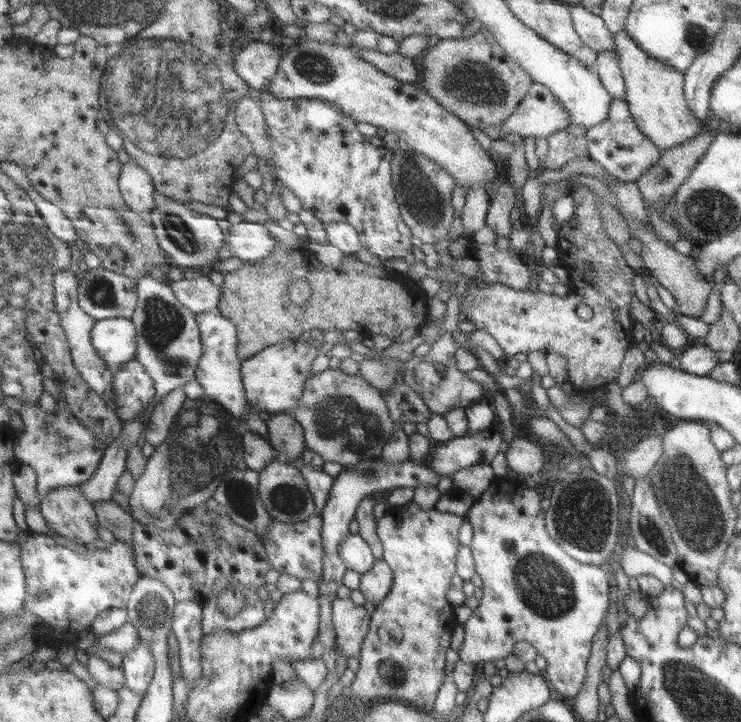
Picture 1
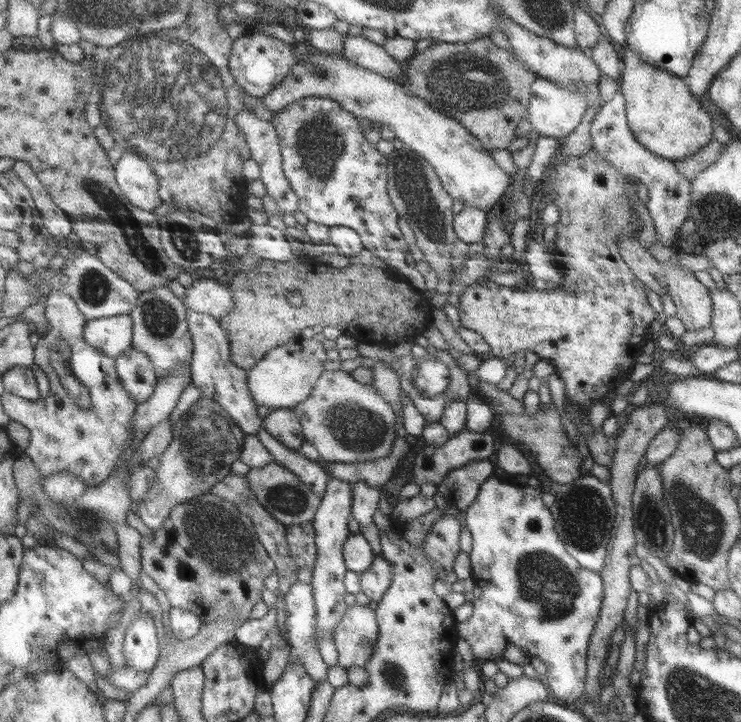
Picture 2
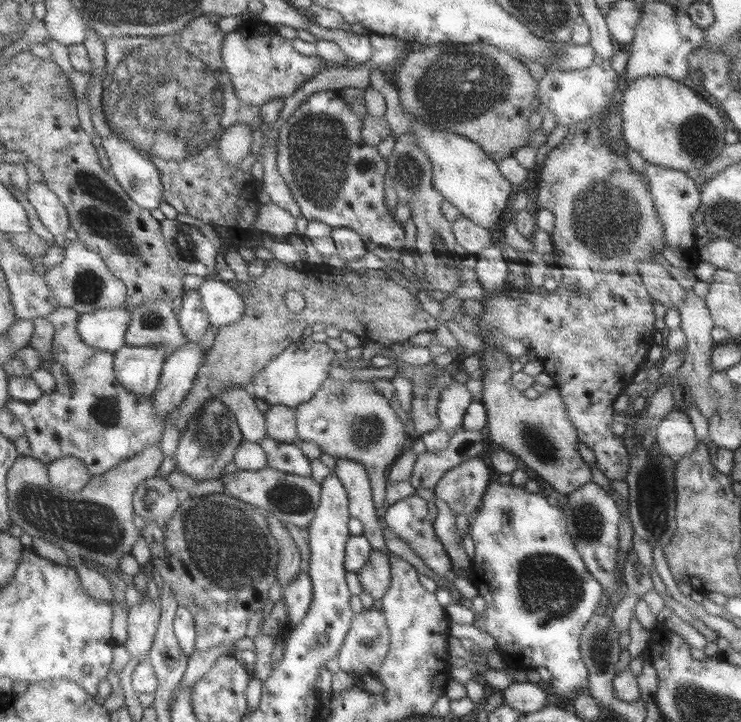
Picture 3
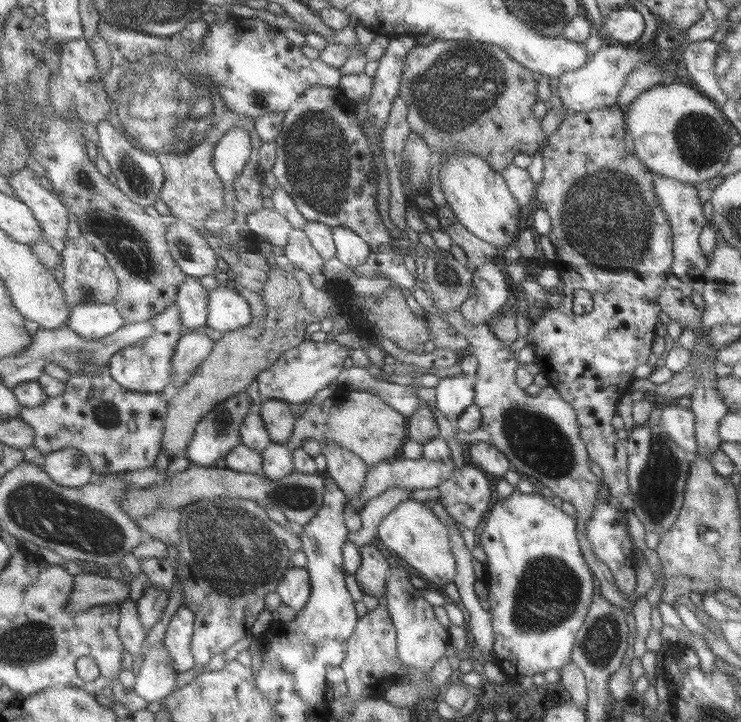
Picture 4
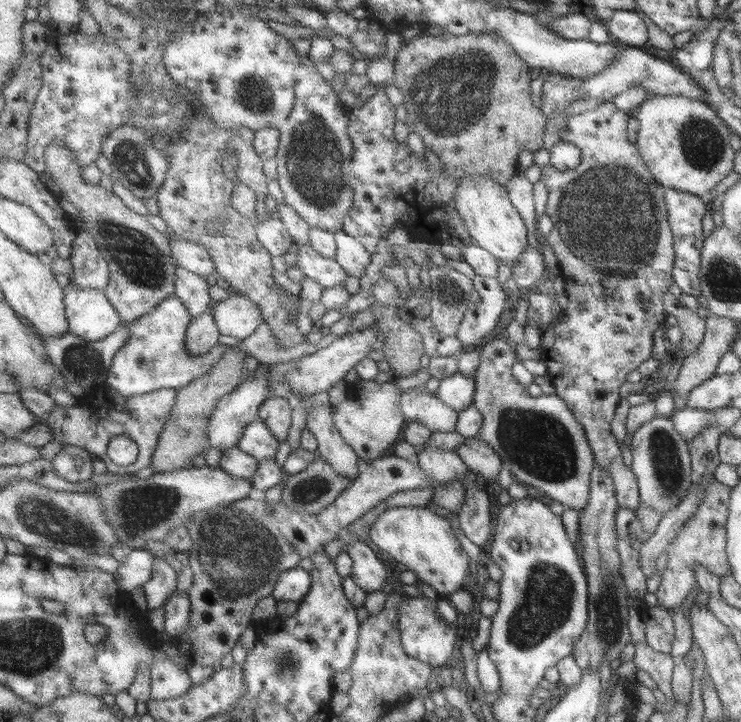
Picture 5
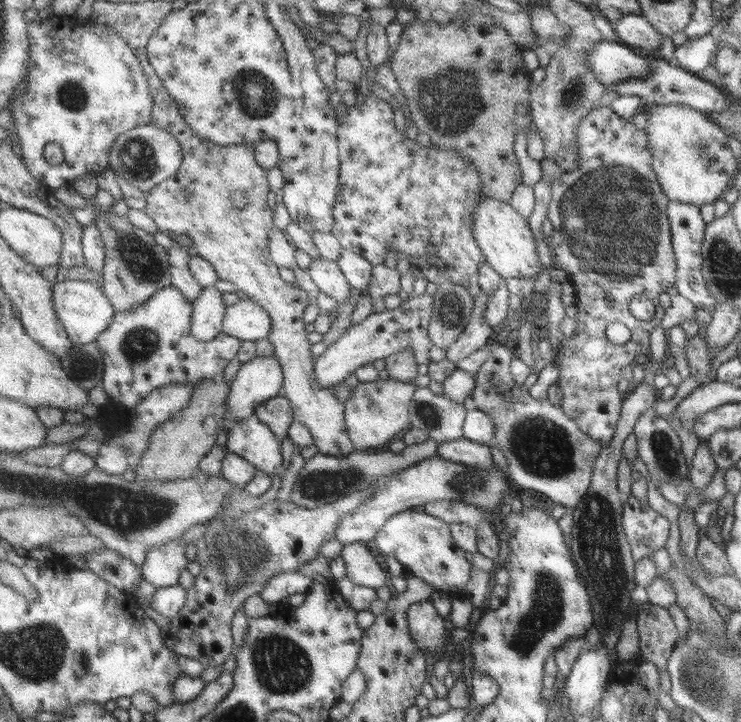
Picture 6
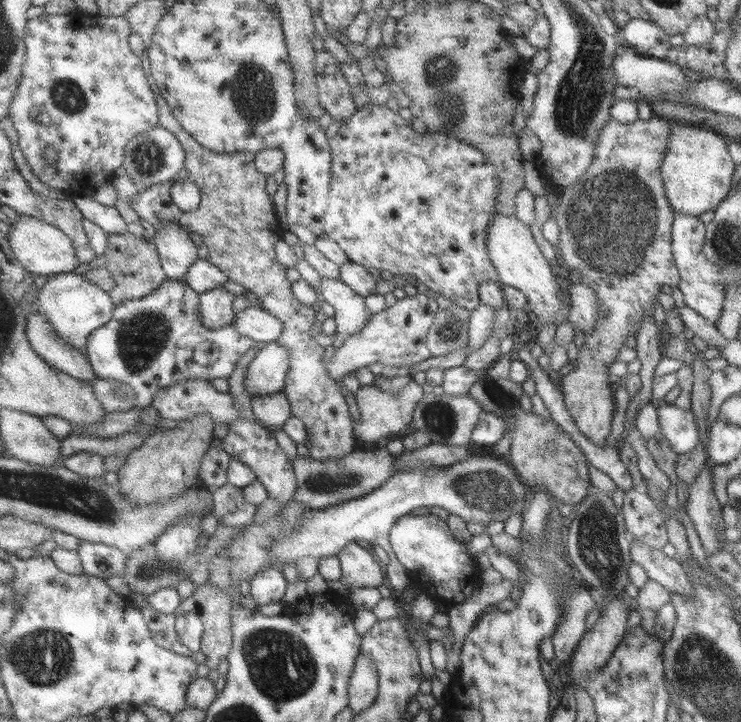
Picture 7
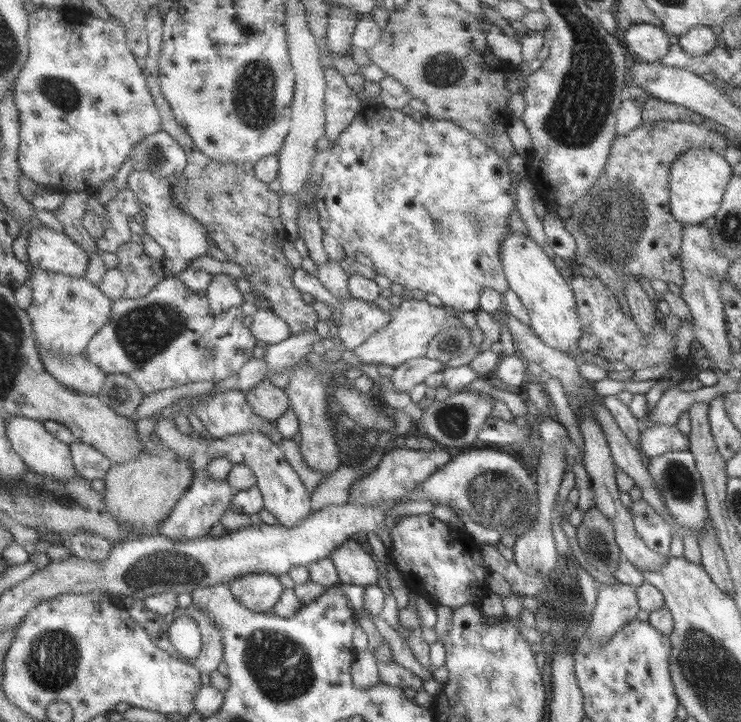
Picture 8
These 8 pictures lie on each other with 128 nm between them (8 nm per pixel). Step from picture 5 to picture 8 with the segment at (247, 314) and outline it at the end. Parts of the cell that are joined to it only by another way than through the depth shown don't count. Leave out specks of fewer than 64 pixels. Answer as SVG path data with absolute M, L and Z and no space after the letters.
M259 308L252 318L253 322L250 328L253 335L268 345L279 344L292 336L289 324L274 314L271 308L268 310Z

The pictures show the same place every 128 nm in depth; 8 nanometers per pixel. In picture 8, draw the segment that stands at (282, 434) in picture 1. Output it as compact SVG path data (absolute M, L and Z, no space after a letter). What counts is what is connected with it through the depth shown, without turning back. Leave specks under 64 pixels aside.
M269 380L256 385L253 391L247 393L247 398L259 416L272 422L285 416L292 406L287 390L275 386Z

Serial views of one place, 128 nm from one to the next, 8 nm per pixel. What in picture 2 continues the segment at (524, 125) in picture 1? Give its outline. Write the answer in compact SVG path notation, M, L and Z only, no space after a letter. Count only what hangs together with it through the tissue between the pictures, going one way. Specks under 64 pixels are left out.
M543 76L536 77L532 90L533 97L531 97L530 108L524 120L530 124L533 131L536 131L539 135L553 136L561 140L579 128L579 122L588 109L587 103L589 103L581 90L561 88L559 84L551 82Z

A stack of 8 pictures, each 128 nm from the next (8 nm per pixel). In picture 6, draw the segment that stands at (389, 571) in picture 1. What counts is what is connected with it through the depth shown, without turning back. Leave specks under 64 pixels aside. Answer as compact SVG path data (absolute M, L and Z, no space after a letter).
M364 543L345 545L341 556L347 565L347 576L355 584L375 590L387 584L387 571Z

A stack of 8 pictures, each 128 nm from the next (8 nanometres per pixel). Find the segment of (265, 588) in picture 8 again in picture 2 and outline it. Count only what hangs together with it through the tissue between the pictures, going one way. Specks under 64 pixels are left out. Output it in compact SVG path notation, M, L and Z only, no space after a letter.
M297 581L289 590L284 602L286 625L289 628L289 640L295 648L294 652L301 654L307 672L315 682L329 680L330 666L325 662L317 643L313 641L318 620L314 587Z

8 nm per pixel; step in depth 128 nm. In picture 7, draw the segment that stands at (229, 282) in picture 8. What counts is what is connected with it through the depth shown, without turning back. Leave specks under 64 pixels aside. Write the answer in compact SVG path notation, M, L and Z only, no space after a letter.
M222 286L199 294L200 318L208 330L217 331L234 322L235 297L235 294L231 294Z

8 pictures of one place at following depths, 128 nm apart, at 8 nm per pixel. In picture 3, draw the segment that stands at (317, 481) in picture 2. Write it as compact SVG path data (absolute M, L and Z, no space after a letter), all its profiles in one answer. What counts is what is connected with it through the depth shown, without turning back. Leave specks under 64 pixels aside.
M269 436L260 444L268 455L269 467L299 476L313 476L312 460L299 445L281 443Z

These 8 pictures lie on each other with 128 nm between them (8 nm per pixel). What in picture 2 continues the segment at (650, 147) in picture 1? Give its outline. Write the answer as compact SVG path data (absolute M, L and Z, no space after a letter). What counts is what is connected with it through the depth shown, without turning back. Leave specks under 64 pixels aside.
M619 90L598 108L594 120L591 121L590 139L592 150L615 166L619 174L623 174L625 178L635 178L636 182L645 184L648 192L645 207L652 218L655 242L659 246L661 244L663 247L674 248L672 240L689 212L691 182L677 172L673 162L649 152L633 138L626 120L625 101Z

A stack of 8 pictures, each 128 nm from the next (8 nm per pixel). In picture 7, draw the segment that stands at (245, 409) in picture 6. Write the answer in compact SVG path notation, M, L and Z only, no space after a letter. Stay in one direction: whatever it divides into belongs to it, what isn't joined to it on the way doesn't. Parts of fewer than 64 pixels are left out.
M276 341L263 347L250 362L246 373L246 389L250 396L283 392L290 370L287 348Z

